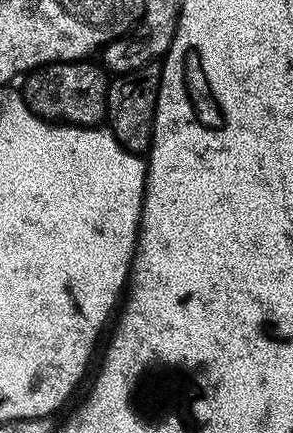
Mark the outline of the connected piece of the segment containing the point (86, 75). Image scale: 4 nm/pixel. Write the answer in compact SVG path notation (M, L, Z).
M90 60L55 61L52 65L40 65L22 78L22 104L32 109L38 117L61 125L78 125L80 127L99 127L104 124L107 115L107 82L109 74L102 64L90 65Z

